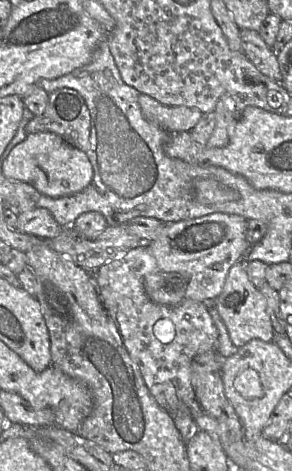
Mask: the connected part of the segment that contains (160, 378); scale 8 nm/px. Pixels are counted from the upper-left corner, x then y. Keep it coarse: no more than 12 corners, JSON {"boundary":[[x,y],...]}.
{"boundary":[[143,242],[100,266],[99,299],[149,394],[203,410],[191,362],[216,350],[202,302],[154,303]]}

